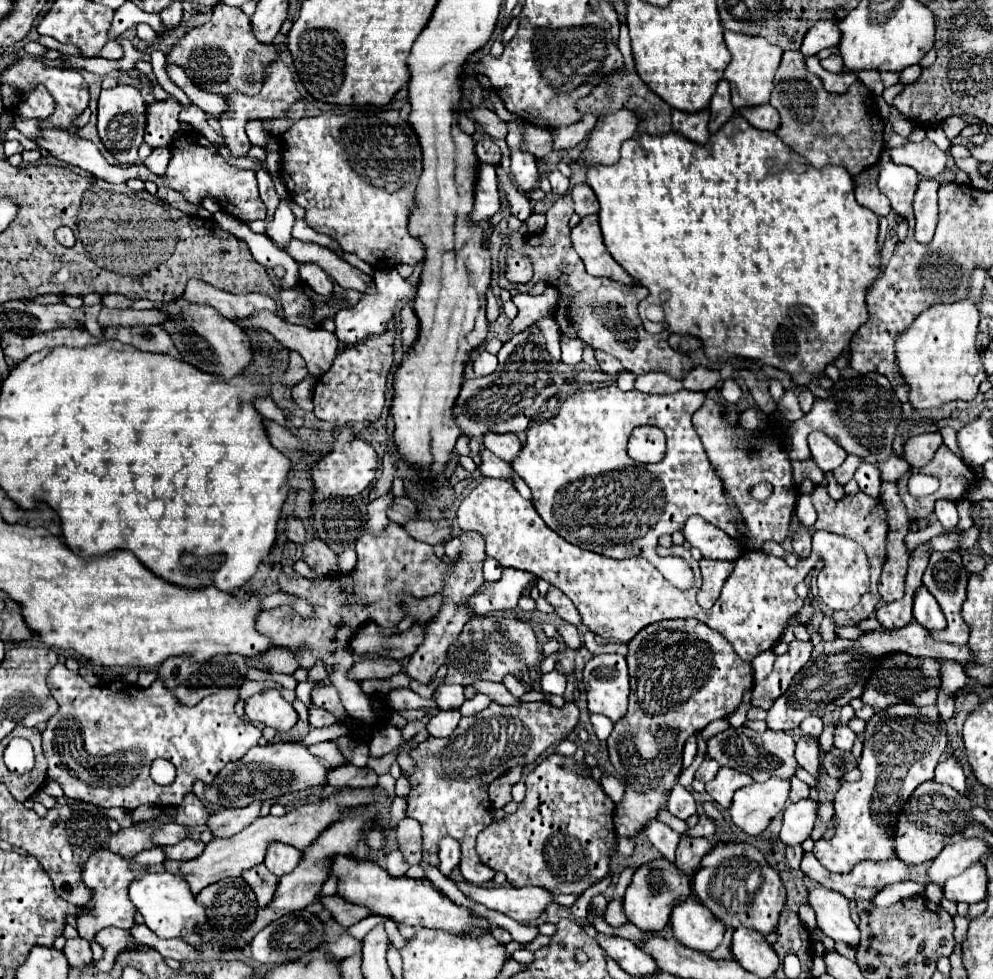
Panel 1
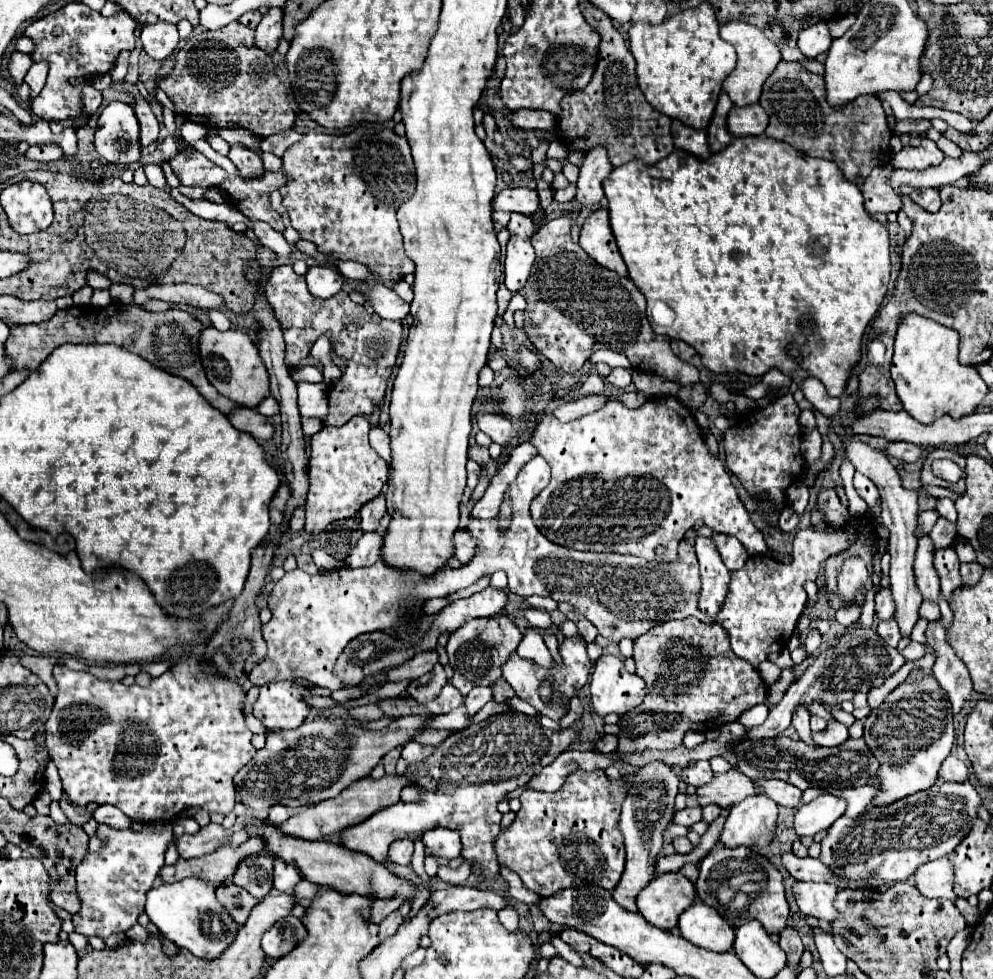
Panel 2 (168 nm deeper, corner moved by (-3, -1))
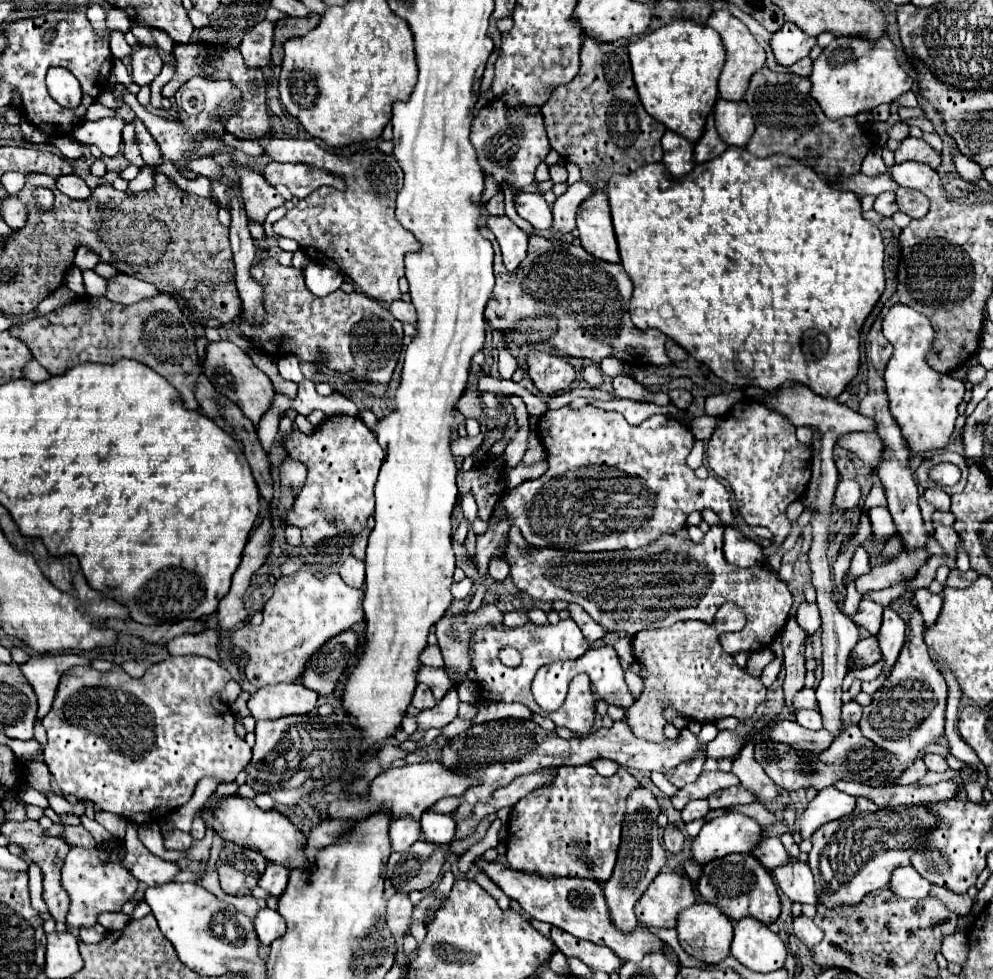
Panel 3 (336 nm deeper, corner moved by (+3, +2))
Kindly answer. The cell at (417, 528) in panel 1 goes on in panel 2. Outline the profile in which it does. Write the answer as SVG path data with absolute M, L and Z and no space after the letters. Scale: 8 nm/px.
M456 530L454 532L454 556L464 564L464 562L470 562L472 554L474 554L474 548L476 548L476 540L466 532L466 530Z

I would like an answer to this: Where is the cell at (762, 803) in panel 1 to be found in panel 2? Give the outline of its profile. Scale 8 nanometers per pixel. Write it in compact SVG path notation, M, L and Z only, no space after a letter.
M758 792L730 808L720 842L734 846L766 846L774 838L778 818L778 804L766 794Z

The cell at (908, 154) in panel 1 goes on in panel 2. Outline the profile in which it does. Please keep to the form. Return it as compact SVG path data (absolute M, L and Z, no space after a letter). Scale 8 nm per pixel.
M922 138L920 146L906 146L892 156L894 168L904 170L926 170L930 166L938 166L944 160L942 150L938 150L936 142Z

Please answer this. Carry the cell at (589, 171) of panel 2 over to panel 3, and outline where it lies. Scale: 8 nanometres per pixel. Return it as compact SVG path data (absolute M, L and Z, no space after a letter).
M584 181L580 183L574 183L568 187L568 191L564 195L560 195L552 207L554 211L554 229L558 229L560 233L570 233L574 231L576 227L576 211L578 211L578 205L588 197L592 195L592 187Z

